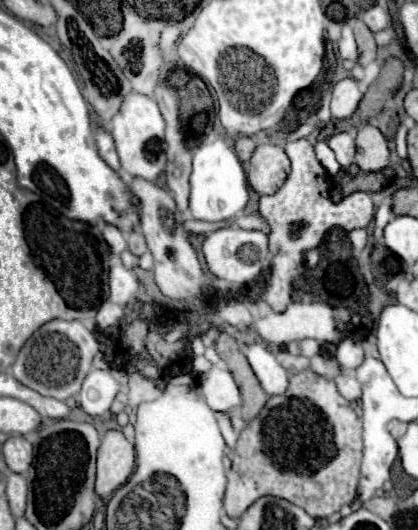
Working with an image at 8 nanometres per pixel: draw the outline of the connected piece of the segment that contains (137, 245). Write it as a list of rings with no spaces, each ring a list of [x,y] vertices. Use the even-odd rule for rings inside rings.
[[[129,232],[129,234],[127,234],[127,244],[129,244],[131,254],[135,254],[135,256],[141,256],[141,254],[147,252],[145,238],[143,238],[141,234],[137,234],[137,232]]]

